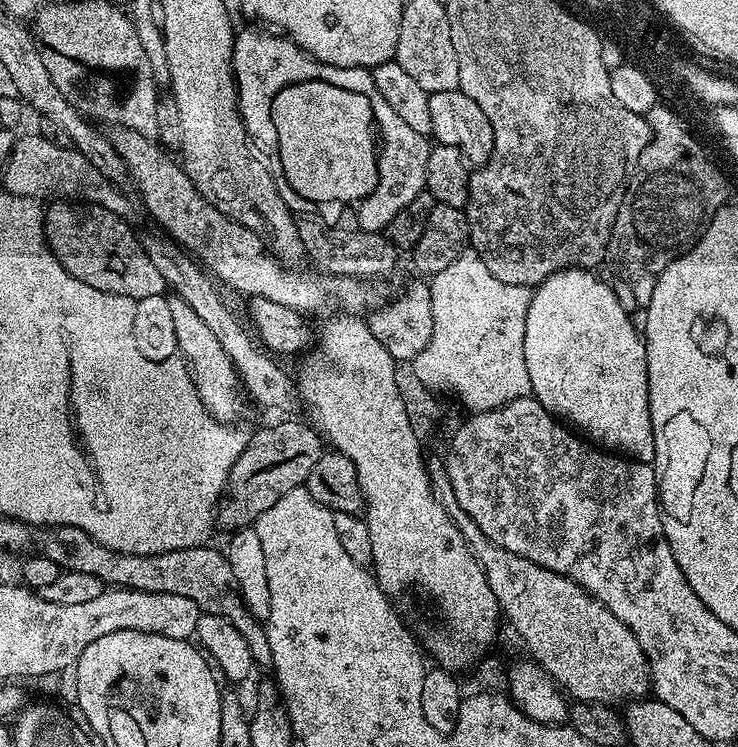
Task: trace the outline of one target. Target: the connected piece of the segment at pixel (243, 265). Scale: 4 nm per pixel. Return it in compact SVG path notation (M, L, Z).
M131 130L120 131L124 132L113 135L111 142L131 172L131 183L140 191L145 210L165 228L163 231L185 253L195 257L217 281L220 279L234 291L246 292L249 297L270 298L270 302L278 302L278 306L290 306L290 310L301 314L327 313L329 310L364 314L373 307L372 292L364 285L367 283L363 279L331 274L320 277L312 272L291 272L290 269L283 268L271 256L273 253L266 247L260 233L252 232L217 210L196 189L194 182L190 182L183 167L177 161L175 164L170 157L164 156L168 155L165 149L151 135Z

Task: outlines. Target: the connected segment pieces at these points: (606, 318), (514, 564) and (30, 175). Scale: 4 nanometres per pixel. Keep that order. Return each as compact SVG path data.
M559 268L535 285L530 310L526 314L524 343L526 374L530 374L532 383L531 395L553 416L569 425L577 424L572 426L581 433L588 432L584 434L589 441L613 453L652 464L656 451L648 401L648 363L644 338L641 329L632 325L628 317L631 316L629 309L622 306L615 287L596 274L586 268Z
M459 510L452 512L452 520L458 530L466 538L470 550L480 559L482 570L494 590L496 601L505 621L512 623L514 631L520 635L522 643L528 647L533 661L539 664L553 681L573 701L585 700L595 704L615 705L616 696L627 698L644 698L650 692L650 673L648 659L634 634L611 612L600 600L575 584L568 576L558 574L554 570L546 570L546 566L538 566L538 562L530 562L530 558L522 558L522 554L514 554L486 538L482 530L478 530L475 522Z
M33 134L24 136L15 141L12 150L8 154L8 162L3 165L3 184L7 191L14 192L19 196L30 196L33 198L79 198L84 202L103 204L104 207L113 210L124 210L128 200L123 191L117 190L108 179L103 177L91 165L80 152L73 147L63 148L46 137Z

